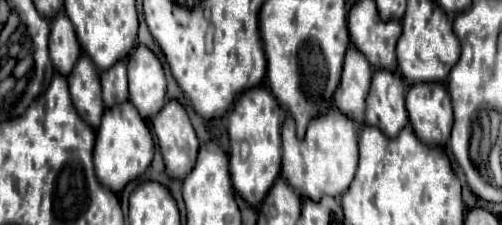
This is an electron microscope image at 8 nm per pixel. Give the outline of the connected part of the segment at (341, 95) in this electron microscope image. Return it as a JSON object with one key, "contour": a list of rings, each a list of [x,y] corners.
{"contour":[[[349,46],[343,60],[343,76],[341,84],[335,92],[335,106],[353,116],[355,122],[365,124],[365,96],[371,82],[371,64],[367,64],[367,58],[363,52],[359,52],[355,46]]]}

